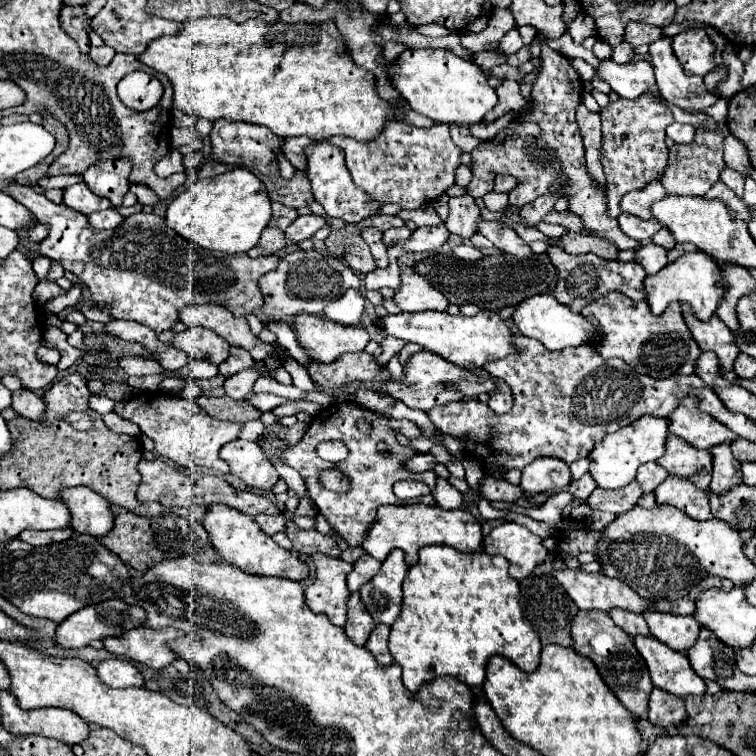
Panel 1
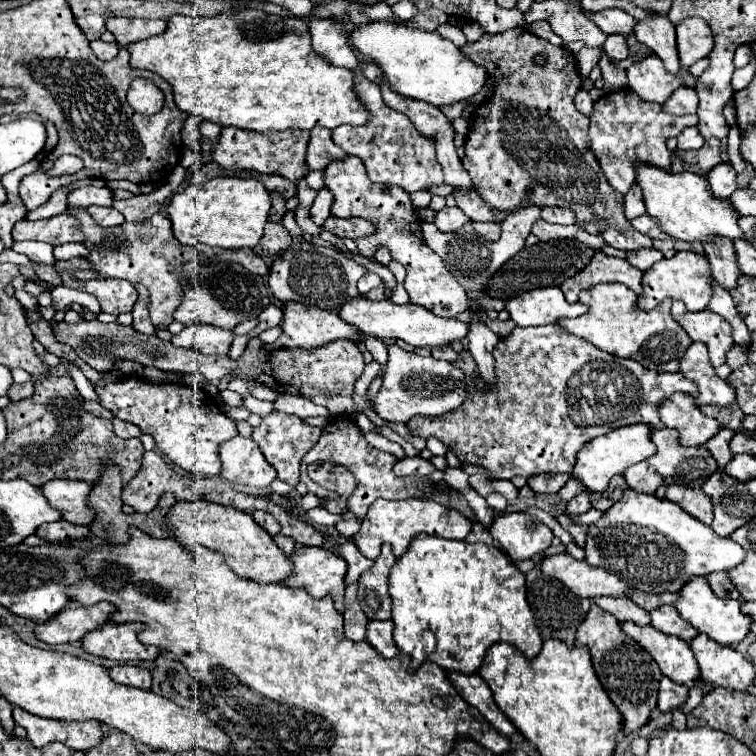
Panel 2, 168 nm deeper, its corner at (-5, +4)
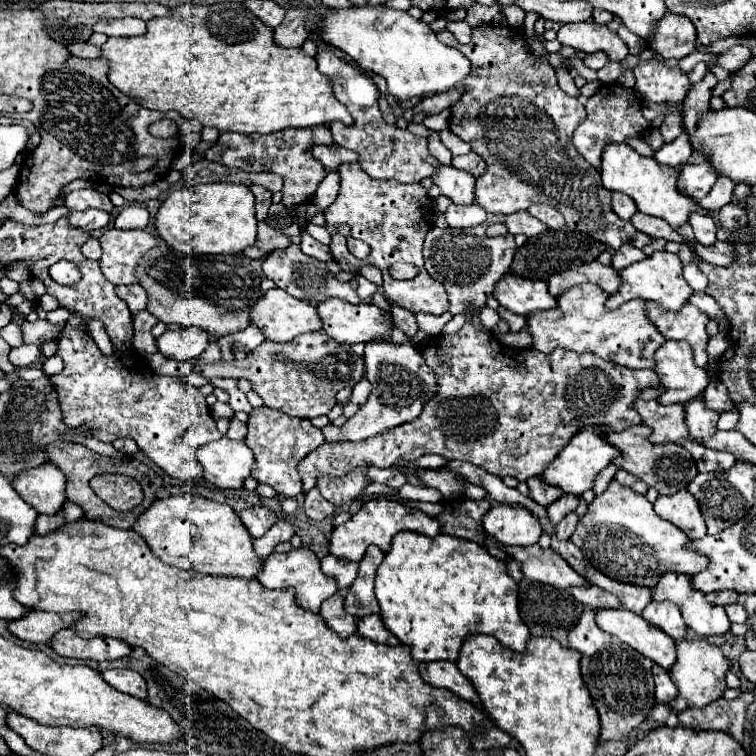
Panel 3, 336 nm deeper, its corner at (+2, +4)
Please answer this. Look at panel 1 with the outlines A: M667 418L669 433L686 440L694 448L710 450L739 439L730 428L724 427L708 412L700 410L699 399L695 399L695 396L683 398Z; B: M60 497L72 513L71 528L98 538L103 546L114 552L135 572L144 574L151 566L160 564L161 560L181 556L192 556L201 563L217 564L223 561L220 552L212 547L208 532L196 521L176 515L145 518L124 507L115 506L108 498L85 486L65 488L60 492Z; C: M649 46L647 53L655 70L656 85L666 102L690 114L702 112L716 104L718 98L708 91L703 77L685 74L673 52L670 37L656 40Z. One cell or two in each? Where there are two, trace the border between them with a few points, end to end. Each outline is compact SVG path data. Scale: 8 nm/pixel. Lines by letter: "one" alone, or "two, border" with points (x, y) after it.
A: one
B: two, border (115, 506), (112, 509), (114, 515), (113, 526), (99, 539)
C: one

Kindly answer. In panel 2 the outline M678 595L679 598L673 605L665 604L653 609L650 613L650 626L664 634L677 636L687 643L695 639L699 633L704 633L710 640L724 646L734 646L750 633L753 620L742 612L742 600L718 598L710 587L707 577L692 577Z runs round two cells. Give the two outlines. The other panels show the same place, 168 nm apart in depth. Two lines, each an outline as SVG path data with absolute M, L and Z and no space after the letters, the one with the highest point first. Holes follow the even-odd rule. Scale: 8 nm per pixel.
M692 577L678 595L679 598L672 606L677 609L683 620L689 622L693 628L697 628L698 632L706 634L710 640L724 646L734 646L750 633L753 620L742 612L742 600L718 598L710 587L707 577Z
M672 605L658 606L650 613L650 626L669 634L670 636L677 636L681 640L690 643L700 632L697 628L693 628L689 622L683 620L677 609Z

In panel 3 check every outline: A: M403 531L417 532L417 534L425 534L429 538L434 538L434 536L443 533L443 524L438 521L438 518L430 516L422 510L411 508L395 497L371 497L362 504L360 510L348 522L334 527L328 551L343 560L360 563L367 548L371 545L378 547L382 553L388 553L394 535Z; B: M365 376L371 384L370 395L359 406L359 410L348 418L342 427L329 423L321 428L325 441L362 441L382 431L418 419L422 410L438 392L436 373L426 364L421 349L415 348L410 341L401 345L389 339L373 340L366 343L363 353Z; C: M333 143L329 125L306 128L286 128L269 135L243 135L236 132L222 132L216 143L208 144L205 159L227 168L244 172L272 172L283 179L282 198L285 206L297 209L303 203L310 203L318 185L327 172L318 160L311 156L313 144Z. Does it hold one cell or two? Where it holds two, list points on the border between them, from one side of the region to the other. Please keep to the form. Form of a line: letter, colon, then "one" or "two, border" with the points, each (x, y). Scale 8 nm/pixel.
A: one
B: one
C: one

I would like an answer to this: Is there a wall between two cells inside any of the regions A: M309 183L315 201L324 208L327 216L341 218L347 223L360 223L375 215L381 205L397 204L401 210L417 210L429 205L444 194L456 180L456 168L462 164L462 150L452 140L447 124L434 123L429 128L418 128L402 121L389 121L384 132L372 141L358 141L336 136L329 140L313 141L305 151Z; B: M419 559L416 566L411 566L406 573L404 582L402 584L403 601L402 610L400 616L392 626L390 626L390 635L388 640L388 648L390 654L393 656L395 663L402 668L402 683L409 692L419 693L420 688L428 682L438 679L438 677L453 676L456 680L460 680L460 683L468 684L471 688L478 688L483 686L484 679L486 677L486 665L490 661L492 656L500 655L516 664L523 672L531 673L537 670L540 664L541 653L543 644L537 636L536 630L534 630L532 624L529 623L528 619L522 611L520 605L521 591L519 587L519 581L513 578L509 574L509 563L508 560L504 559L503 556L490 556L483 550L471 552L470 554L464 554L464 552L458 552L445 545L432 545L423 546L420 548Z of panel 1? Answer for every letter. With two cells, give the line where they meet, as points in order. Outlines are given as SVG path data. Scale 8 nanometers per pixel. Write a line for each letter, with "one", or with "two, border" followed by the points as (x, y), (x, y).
A: two, border (329, 140), (342, 150), (345, 167), (351, 180), (380, 205)
B: one

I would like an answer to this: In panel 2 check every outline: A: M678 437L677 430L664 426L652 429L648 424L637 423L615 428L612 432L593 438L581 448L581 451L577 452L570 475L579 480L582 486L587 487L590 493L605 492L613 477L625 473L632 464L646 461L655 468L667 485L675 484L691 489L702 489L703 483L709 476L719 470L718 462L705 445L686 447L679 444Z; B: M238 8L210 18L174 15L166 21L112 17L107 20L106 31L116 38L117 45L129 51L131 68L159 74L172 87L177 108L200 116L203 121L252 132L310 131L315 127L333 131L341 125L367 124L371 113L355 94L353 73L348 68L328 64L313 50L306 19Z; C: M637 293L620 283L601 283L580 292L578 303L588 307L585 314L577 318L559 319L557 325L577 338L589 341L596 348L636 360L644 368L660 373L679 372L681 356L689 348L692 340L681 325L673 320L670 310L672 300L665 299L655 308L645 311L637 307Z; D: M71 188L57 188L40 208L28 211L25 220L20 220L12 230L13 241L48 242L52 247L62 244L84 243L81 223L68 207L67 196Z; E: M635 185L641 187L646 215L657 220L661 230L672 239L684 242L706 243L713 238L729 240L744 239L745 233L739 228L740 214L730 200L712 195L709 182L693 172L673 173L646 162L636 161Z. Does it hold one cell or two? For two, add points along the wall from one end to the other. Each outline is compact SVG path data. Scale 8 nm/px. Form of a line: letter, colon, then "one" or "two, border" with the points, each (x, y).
A: two, border (652, 429), (649, 437), (656, 448), (656, 452), (645, 460)
B: two, border (166, 21), (166, 27), (160, 33), (139, 41), (132, 41), (125, 46)
C: one
D: two, border (68, 208), (45, 219), (25, 219)
E: one

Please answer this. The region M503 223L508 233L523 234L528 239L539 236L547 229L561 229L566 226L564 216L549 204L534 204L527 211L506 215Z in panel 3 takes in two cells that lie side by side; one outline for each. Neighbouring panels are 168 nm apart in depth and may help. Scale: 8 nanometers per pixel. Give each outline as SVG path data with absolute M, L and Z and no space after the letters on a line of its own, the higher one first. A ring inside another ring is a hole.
M534 204L527 211L534 218L546 224L547 229L561 229L566 226L564 216L549 204Z
M520 211L513 215L506 215L505 217L503 224L506 226L508 233L514 236L516 234L523 234L530 239L547 231L546 224L534 218L528 211Z

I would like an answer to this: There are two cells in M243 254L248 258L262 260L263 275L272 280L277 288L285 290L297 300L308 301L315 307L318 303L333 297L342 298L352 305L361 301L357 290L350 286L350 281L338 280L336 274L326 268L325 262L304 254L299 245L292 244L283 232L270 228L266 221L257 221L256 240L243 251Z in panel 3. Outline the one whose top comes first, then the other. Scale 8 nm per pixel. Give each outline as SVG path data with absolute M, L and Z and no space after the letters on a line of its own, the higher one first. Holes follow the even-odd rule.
M257 221L257 235L254 244L248 246L243 254L248 258L262 260L270 252L286 248L291 240L283 232L270 228L266 221Z
M290 243L286 248L270 252L269 256L262 259L261 271L263 275L281 288L294 296L297 300L305 300L317 307L317 304L329 298L342 298L353 304L361 301L357 290L352 288L350 281L338 280L334 272L326 268L325 262L321 262L313 256L304 254L300 246Z

